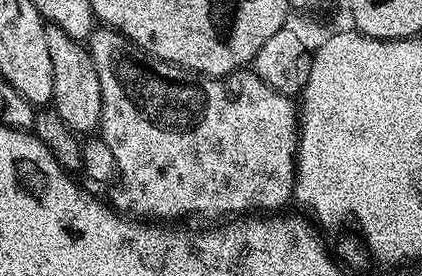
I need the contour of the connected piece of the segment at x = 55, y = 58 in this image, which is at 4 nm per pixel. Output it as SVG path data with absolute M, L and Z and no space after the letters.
M49 25L46 26L47 54L51 57L51 77L53 78L53 102L52 110L57 110L57 115L73 131L91 131L93 133L100 128L101 110L103 109L103 93L99 89L99 73L95 73L93 58L89 55L88 46L82 45L78 40L67 37L63 29Z

